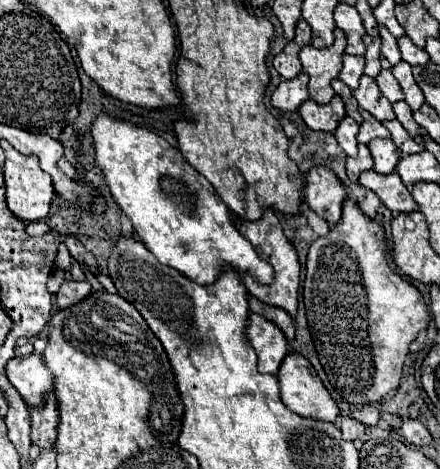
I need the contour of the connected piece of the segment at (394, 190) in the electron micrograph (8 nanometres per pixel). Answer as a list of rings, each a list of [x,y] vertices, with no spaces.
[[[374,170],[362,172],[360,174],[360,184],[372,192],[378,194],[382,204],[392,212],[392,214],[402,214],[402,212],[416,212],[418,204],[414,202],[410,190],[402,184],[400,176],[396,172],[384,176]]]

